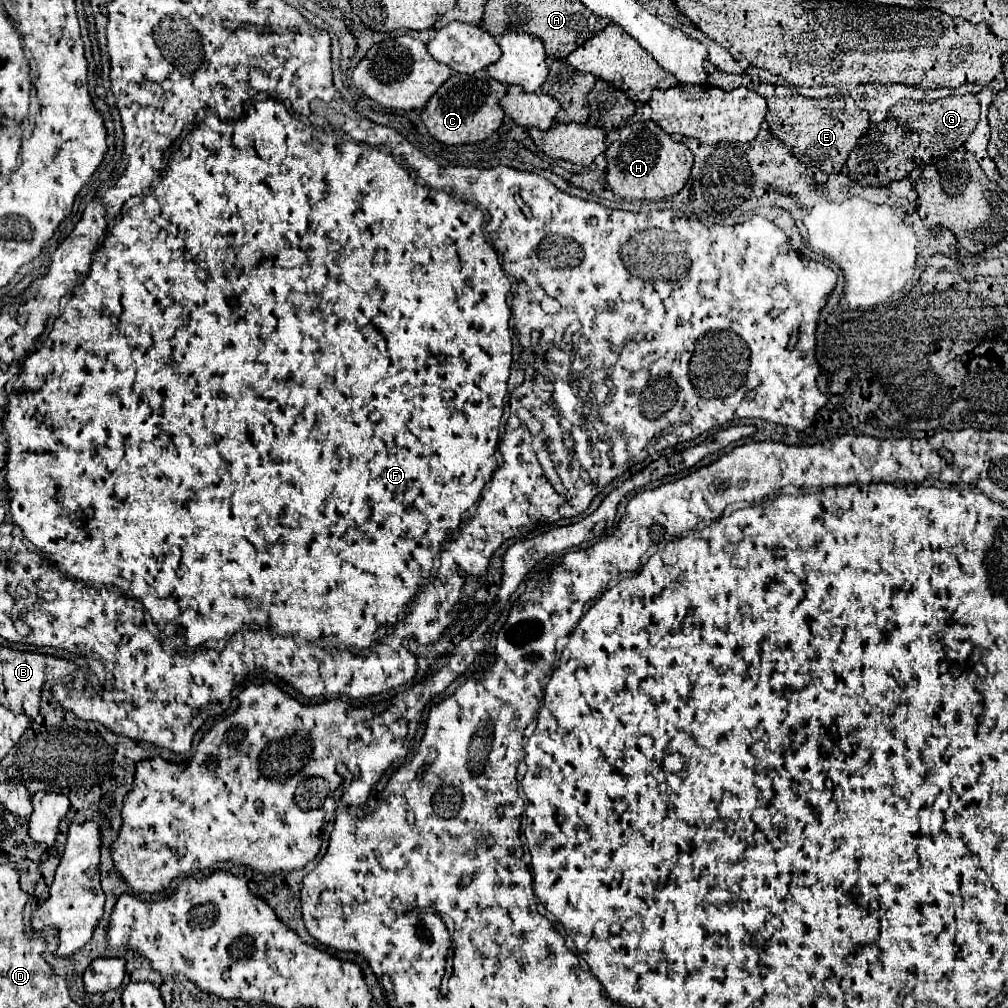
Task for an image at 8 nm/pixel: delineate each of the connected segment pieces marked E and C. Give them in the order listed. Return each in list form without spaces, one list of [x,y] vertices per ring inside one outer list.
[[[716,69],[708,71],[708,85],[718,89],[736,89],[746,87],[756,91],[760,97],[768,101],[768,129],[774,139],[778,139],[784,147],[788,147],[798,161],[804,165],[818,167],[824,173],[840,173],[850,151],[856,147],[858,139],[868,131],[868,113],[854,105],[852,97],[824,97],[824,99],[808,99],[784,85],[770,85],[760,81],[756,75],[730,75]]]
[[[486,71],[474,75],[452,75],[424,105],[420,119],[428,127],[430,135],[444,145],[468,145],[480,143],[490,137],[504,119],[500,99],[506,95],[506,85],[492,79]]]

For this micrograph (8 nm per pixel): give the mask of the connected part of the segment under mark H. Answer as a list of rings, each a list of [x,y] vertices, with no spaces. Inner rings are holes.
[[[638,121],[622,127],[620,137],[604,153],[608,161],[606,181],[614,195],[624,199],[664,199],[676,195],[688,181],[692,153],[686,145],[676,143],[652,121]]]

